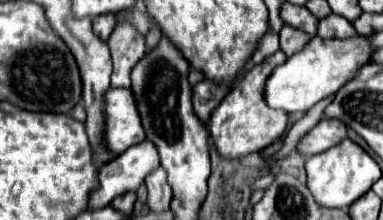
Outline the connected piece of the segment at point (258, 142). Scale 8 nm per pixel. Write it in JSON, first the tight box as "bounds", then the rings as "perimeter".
{"bounds":[208,50,288,158],"perimeter":[[[282,50],[266,56],[262,64],[256,64],[246,76],[242,76],[234,88],[224,96],[224,100],[214,108],[214,112],[208,118],[208,130],[212,136],[212,142],[222,158],[242,158],[252,152],[260,152],[266,146],[270,146],[276,138],[282,136],[288,124],[286,112],[272,110],[264,104],[264,82],[274,70],[274,66],[282,64],[286,60],[286,54]]]}

